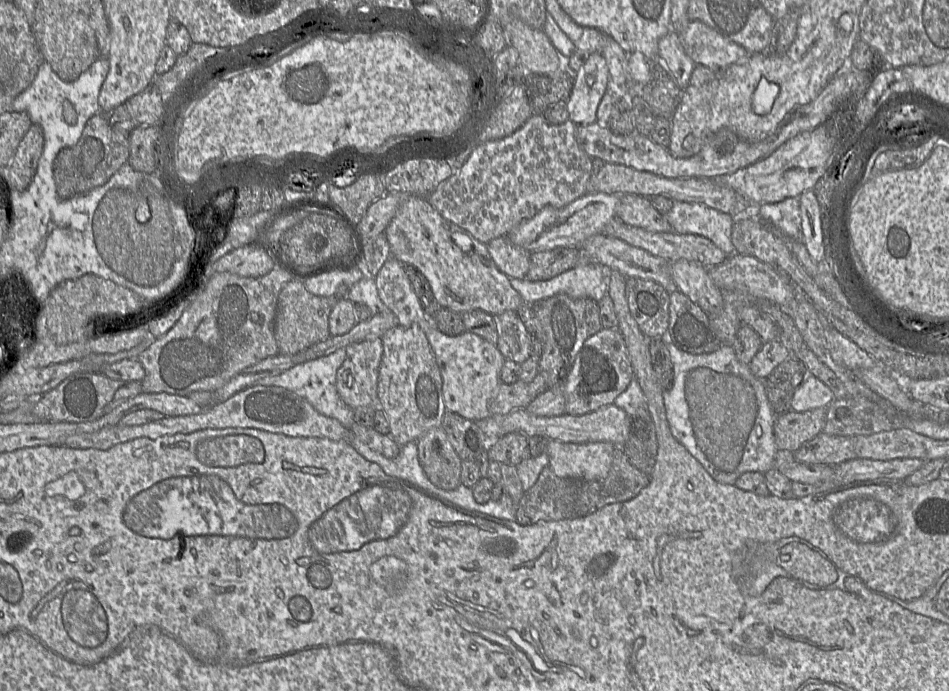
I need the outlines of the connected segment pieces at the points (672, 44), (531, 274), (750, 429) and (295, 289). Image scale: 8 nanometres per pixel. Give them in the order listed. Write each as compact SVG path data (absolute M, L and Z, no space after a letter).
M671 30L659 40L657 60L668 69L678 87L686 89L696 64L685 53L676 31Z
M555 248L553 250L533 252L526 276L529 281L551 279L575 267L580 257L579 248Z
M664 336L664 341L670 353L674 368L673 385L669 390L664 392L666 417L674 438L682 444L687 451L702 464L710 476L719 483L735 485L736 480L745 472L761 472L764 474L774 468L775 454L778 451L774 438L774 424L777 416L773 412L767 398L764 381L751 372L749 365L739 361L732 345L722 345L718 350L711 353L689 354L677 348L668 337Z
M293 279L281 289L276 310L275 338L281 354L295 354L330 337L328 319L342 295L317 296L310 293L303 281Z

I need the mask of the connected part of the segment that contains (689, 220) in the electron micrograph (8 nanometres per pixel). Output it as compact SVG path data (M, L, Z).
M673 201L672 209L664 215L672 227L672 232L677 234L694 234L711 241L727 256L736 254L731 240L733 218L725 213L709 208L703 204Z

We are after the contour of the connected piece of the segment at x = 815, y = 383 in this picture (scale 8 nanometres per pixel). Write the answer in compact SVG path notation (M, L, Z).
M812 374L795 391L791 410L805 412L820 407L828 407L835 400L832 390Z

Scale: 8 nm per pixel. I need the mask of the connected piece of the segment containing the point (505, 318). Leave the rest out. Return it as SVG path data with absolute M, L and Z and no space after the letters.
M516 311L493 315L498 332L497 348L505 359L522 364L532 355L531 338Z

